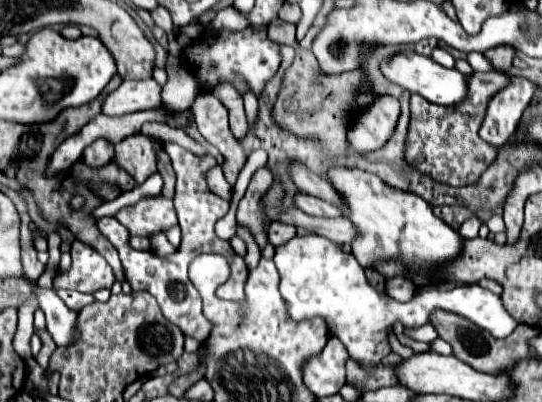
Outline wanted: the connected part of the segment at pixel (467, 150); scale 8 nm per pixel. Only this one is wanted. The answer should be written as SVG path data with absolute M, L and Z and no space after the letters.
M499 71L473 73L469 77L469 95L463 103L443 107L431 105L427 99L419 95L411 95L411 123L407 137L407 159L413 161L421 171L429 173L433 179L443 181L453 187L471 185L479 179L479 175L495 161L497 149L485 143L477 131L487 113L487 103L491 97L501 91L509 83L509 75Z

